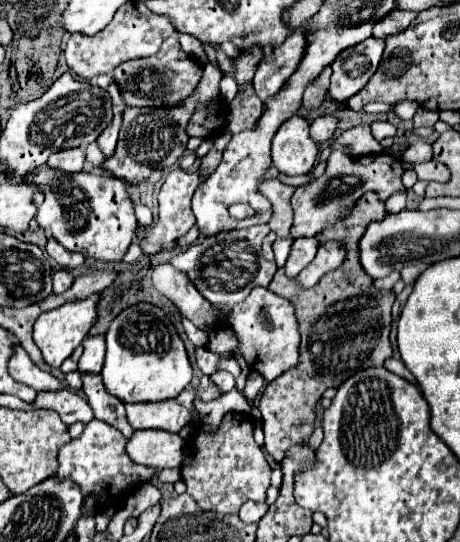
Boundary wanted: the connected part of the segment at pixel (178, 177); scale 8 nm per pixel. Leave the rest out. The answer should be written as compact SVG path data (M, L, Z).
M181 168L169 172L159 192L157 222L153 226L139 228L137 234L155 244L169 244L185 235L195 225L191 199L199 184L199 172L185 172Z

